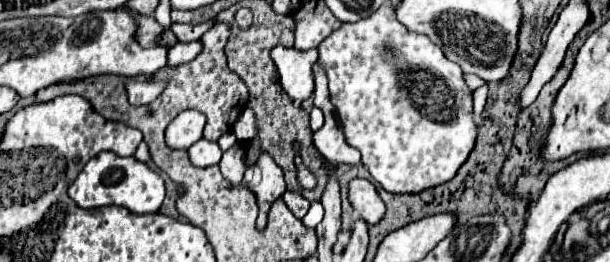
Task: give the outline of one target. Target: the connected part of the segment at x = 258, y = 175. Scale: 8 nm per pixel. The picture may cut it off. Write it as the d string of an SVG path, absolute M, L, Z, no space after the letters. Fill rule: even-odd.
M261 153L257 163L247 167L243 183L255 193L259 203L259 217L257 217L257 229L263 229L267 225L267 213L275 199L279 199L287 187L283 179L281 167L271 159L271 155Z

